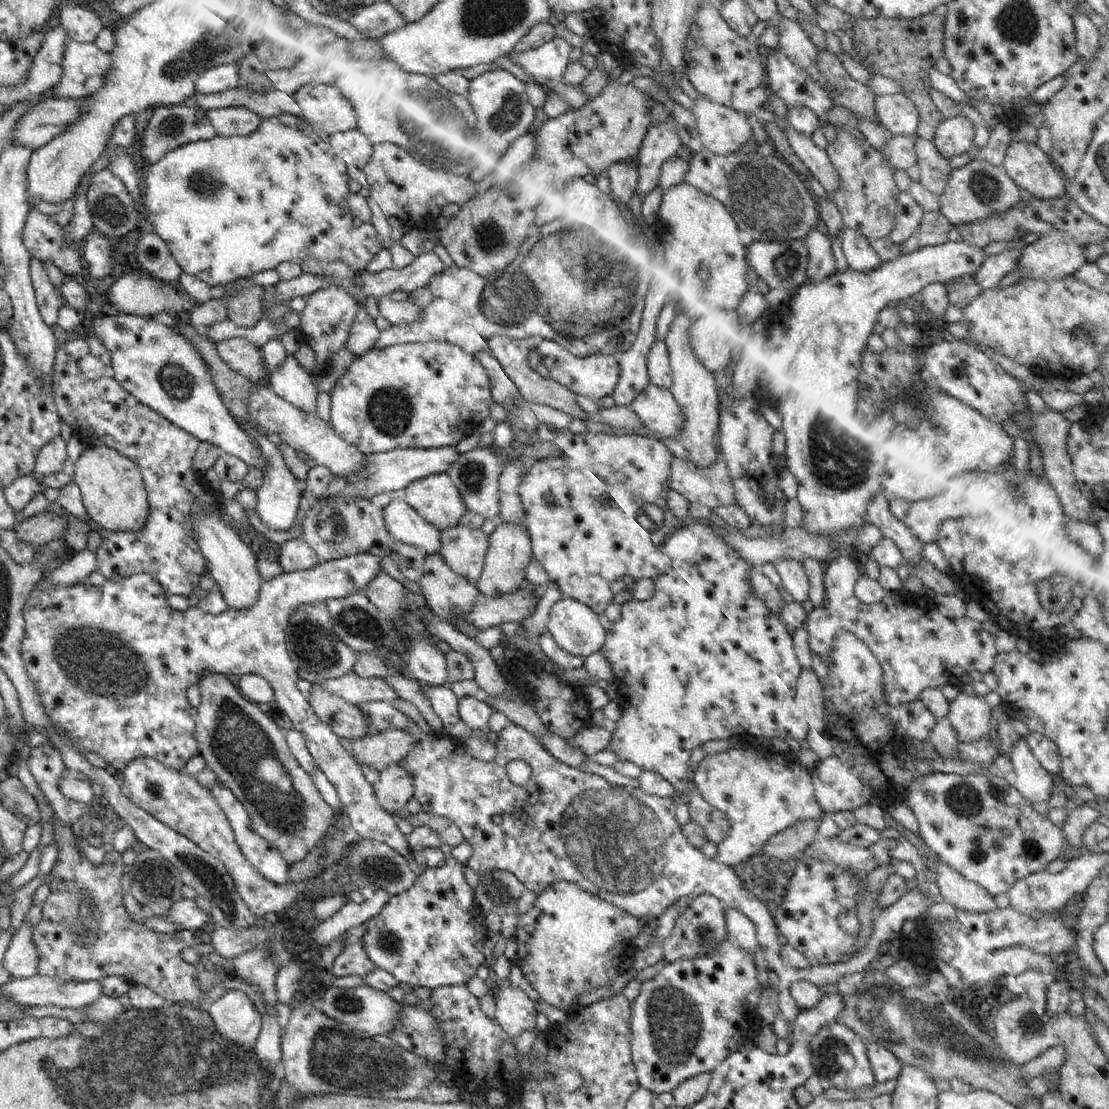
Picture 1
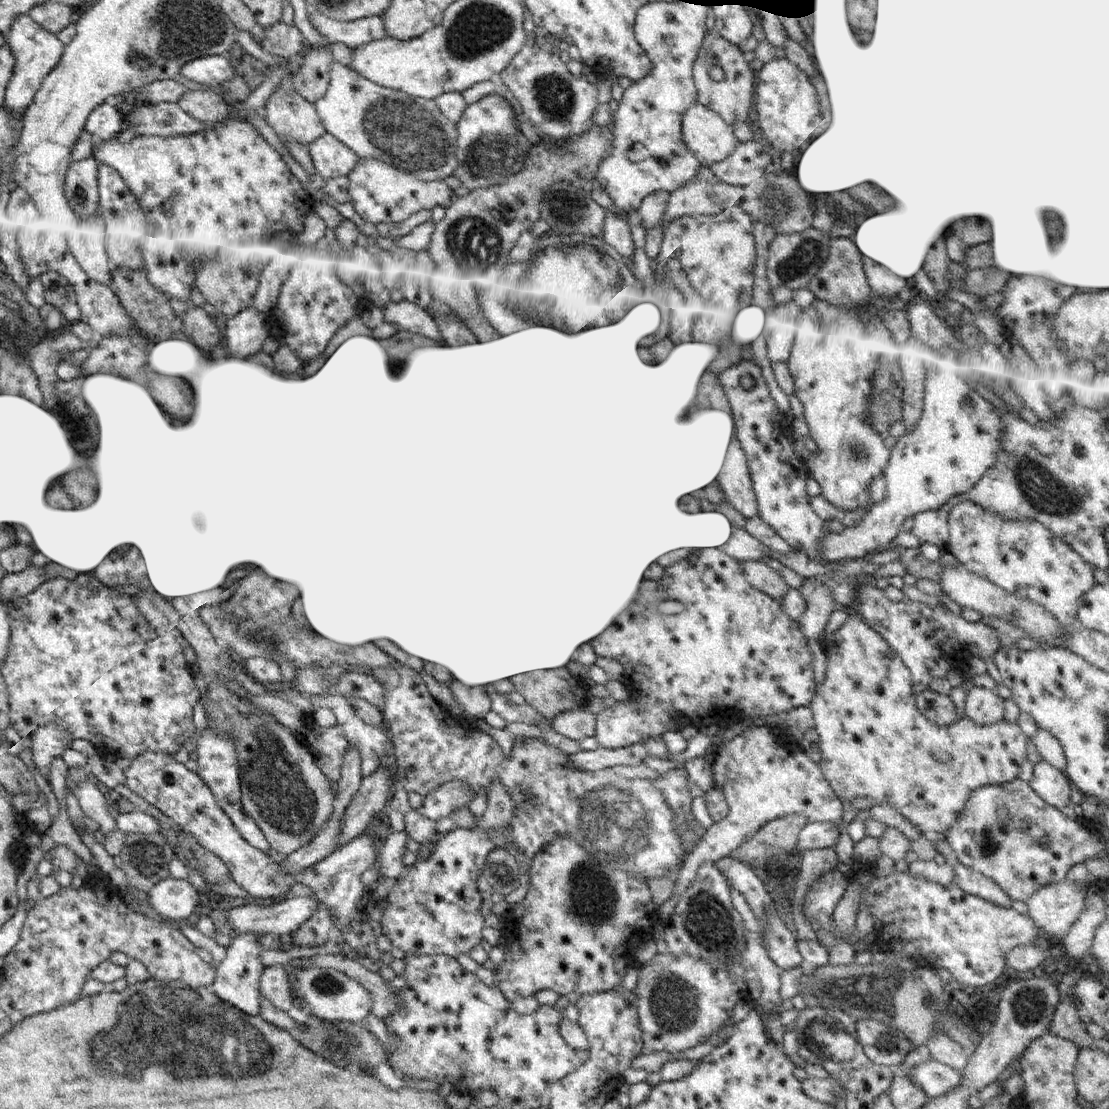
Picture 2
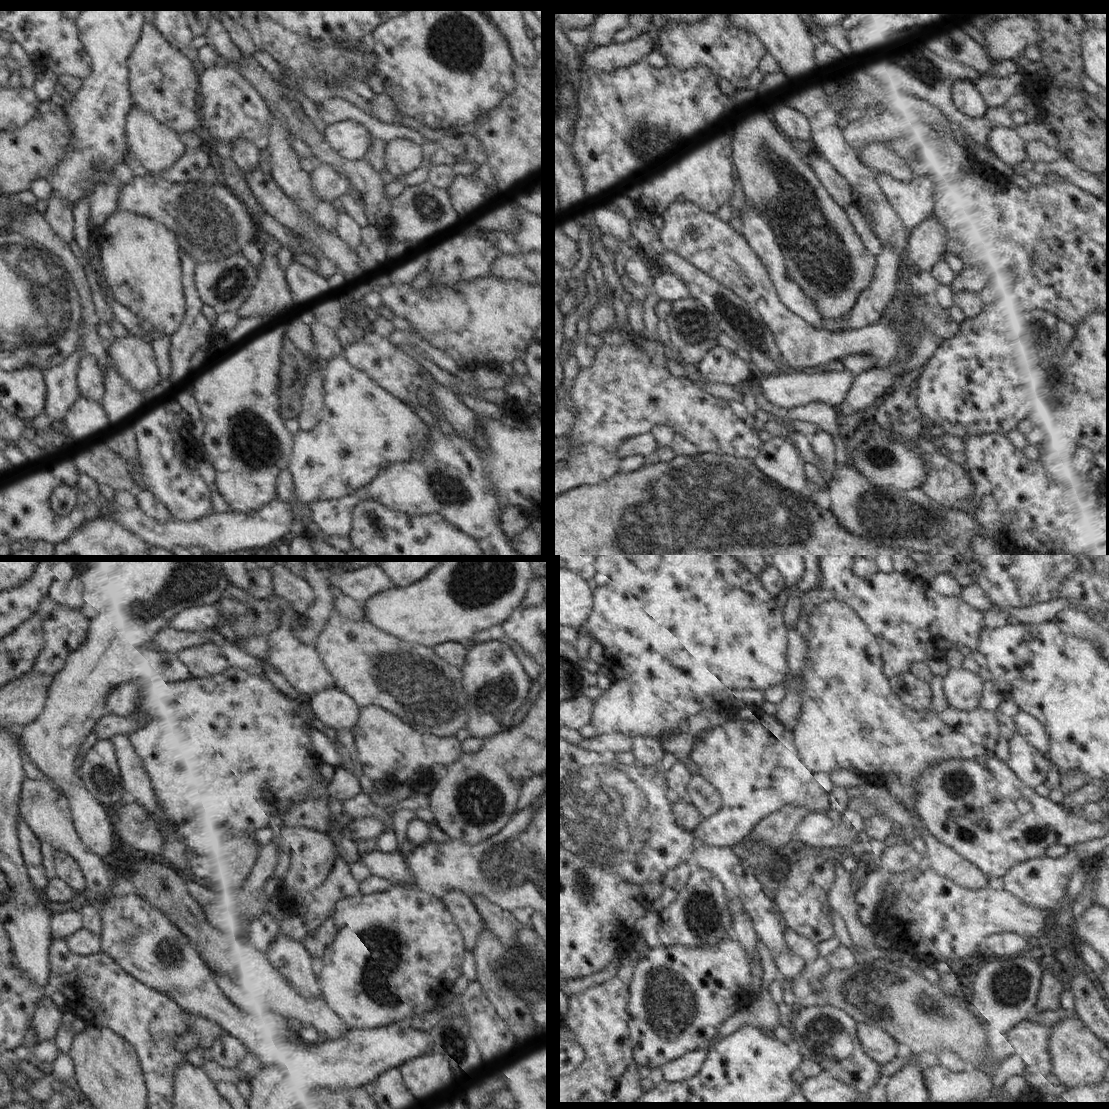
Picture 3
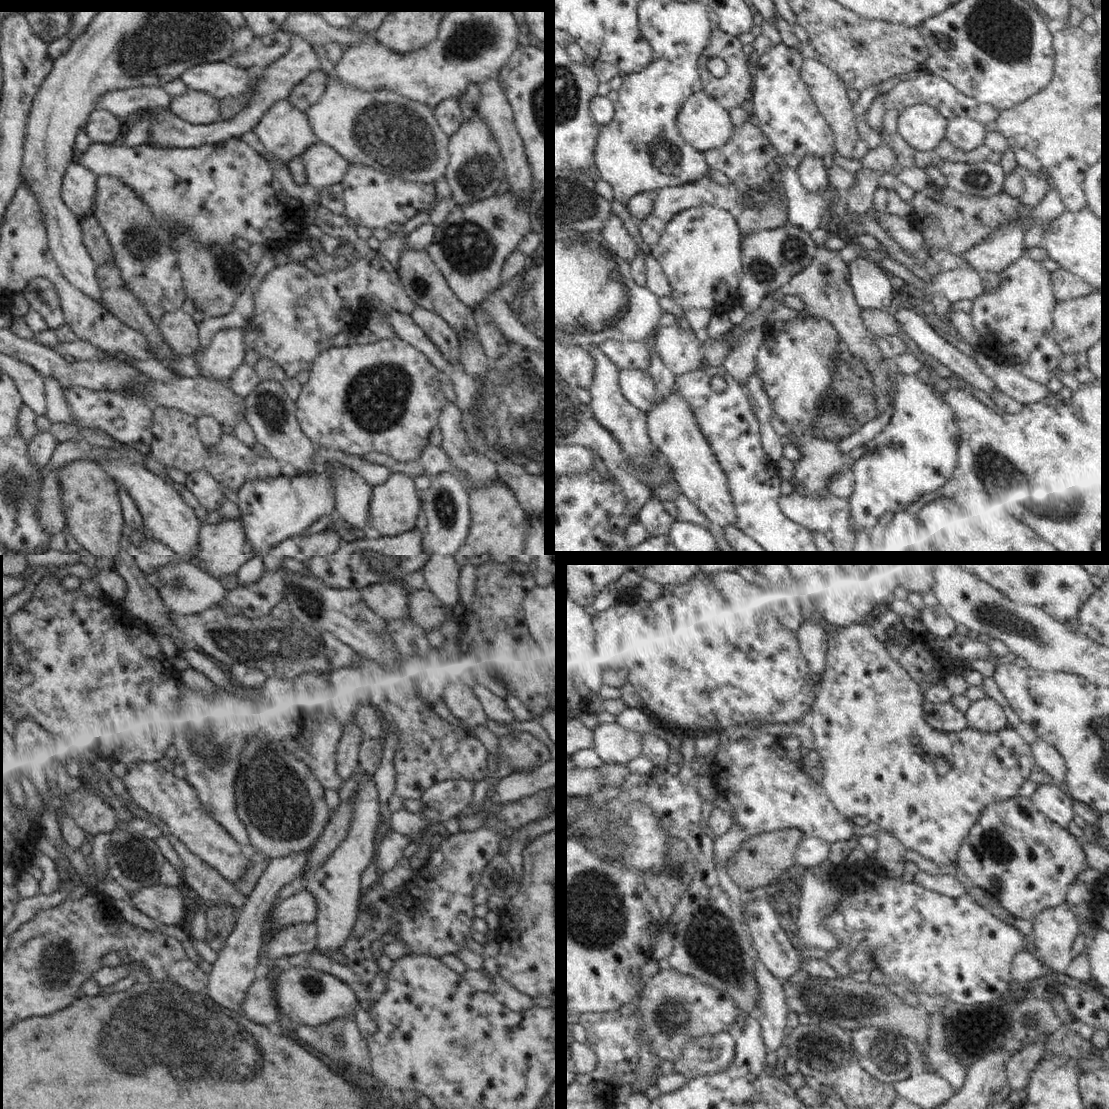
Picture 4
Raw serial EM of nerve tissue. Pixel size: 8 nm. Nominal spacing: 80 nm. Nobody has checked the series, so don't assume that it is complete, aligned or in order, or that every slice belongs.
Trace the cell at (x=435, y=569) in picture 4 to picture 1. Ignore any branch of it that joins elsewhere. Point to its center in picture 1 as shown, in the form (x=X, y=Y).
(x=464, y=550)

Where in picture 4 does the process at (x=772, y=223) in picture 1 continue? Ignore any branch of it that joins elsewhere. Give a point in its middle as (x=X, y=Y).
(x=731, y=198)

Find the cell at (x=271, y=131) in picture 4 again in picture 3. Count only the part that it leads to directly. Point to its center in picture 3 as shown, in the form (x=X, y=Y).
(x=302, y=667)

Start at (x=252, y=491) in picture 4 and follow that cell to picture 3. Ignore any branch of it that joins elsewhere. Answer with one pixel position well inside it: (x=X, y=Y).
(x=140, y=940)

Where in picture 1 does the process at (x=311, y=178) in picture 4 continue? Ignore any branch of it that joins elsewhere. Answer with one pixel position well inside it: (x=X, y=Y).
(x=351, y=148)

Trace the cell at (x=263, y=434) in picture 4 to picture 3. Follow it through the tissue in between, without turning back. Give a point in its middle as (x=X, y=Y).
(x=290, y=958)

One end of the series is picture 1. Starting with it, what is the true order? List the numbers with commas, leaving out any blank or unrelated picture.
1, 3, 2, 4

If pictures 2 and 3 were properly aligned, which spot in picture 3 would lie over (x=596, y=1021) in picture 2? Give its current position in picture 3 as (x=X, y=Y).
(x=590, y=1018)

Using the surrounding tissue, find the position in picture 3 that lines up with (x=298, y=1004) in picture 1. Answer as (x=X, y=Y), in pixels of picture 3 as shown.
(x=843, y=458)

